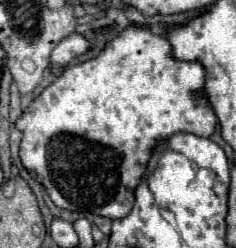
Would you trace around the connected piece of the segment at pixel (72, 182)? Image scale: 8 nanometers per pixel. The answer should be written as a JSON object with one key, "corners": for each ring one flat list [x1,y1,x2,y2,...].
{"corners":[[128,26,110,40,96,58,68,66,44,92,32,100,18,126,22,126,20,162,38,180,52,202,74,212,90,212,106,218,124,218,134,204,134,190,140,184,154,148,178,132,212,136,216,114,204,94,206,70,200,62,184,62,172,56,170,42,150,30]]}

